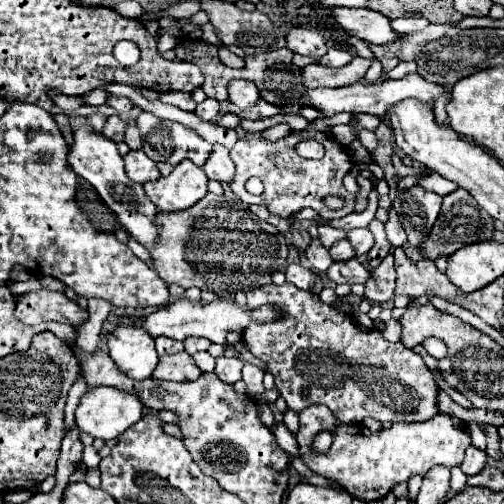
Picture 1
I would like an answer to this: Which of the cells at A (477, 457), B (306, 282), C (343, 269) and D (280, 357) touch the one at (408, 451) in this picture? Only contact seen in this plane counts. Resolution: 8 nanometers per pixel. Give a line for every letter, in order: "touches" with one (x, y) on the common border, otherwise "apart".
A: touches (464, 454)
B: apart
C: apart
D: touches (332, 412)

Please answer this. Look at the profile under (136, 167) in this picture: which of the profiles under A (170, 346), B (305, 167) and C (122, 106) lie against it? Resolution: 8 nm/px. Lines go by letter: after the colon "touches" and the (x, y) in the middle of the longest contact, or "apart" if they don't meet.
A: apart
B: apart
C: apart

